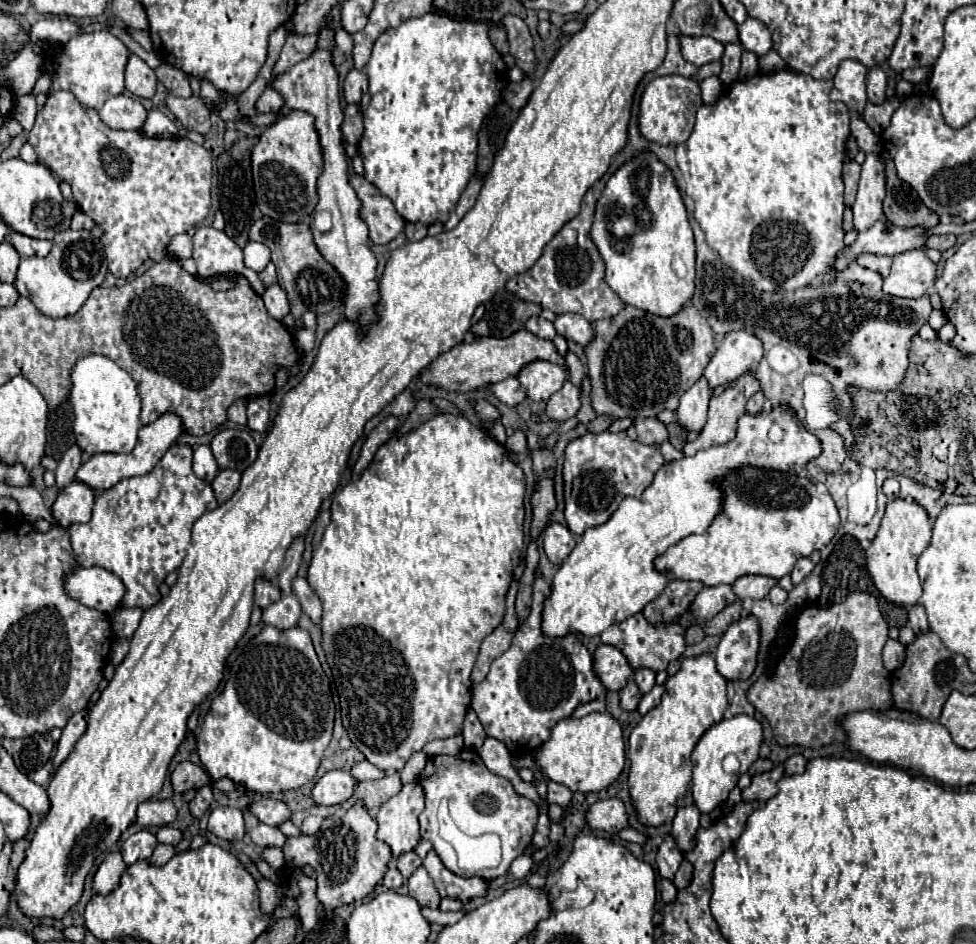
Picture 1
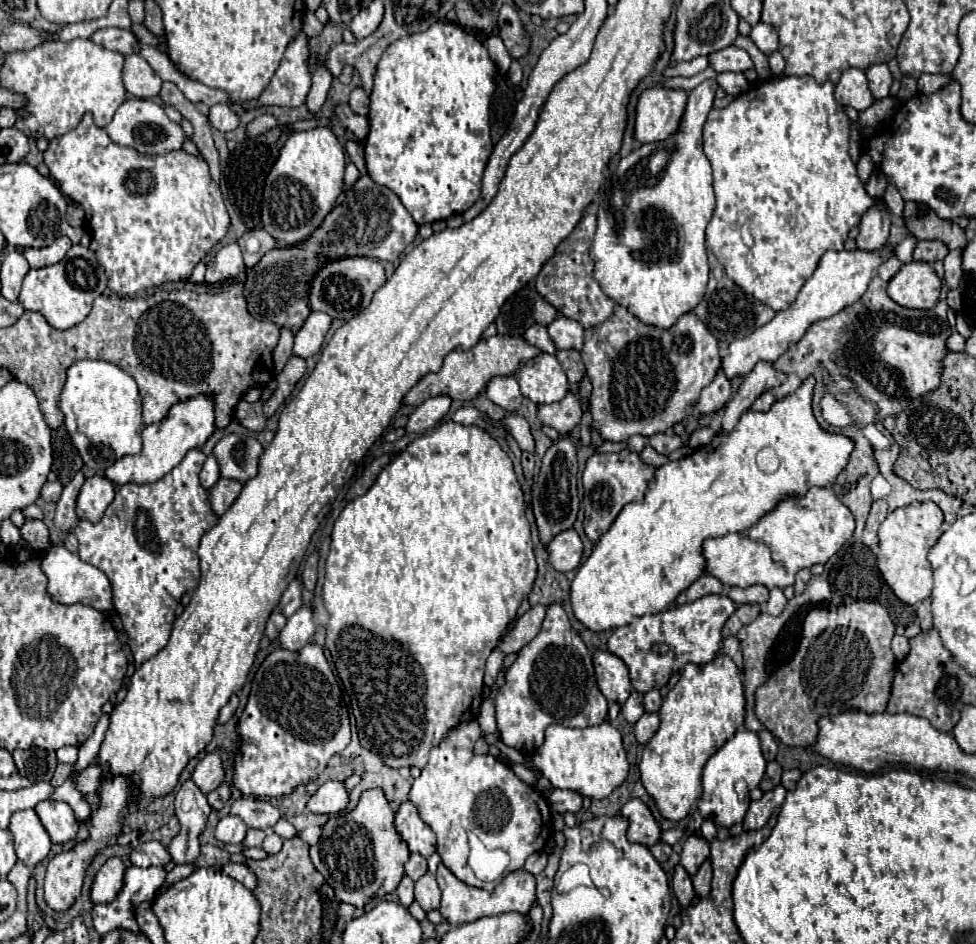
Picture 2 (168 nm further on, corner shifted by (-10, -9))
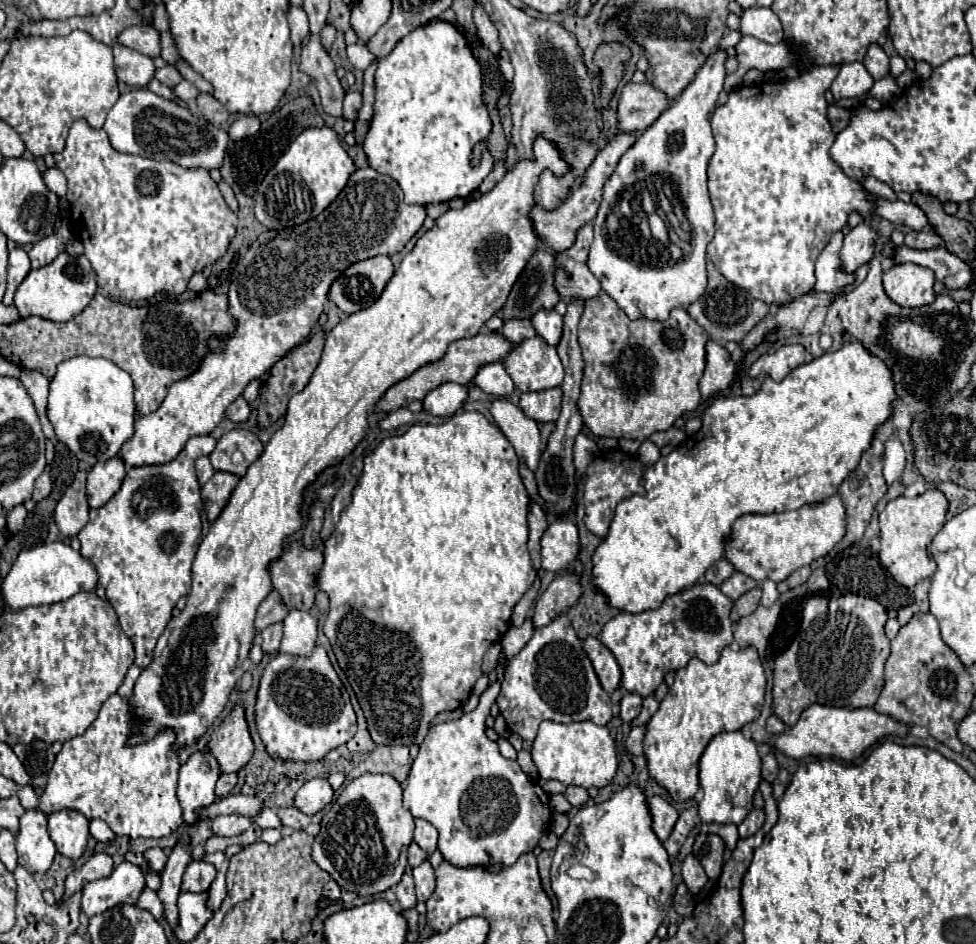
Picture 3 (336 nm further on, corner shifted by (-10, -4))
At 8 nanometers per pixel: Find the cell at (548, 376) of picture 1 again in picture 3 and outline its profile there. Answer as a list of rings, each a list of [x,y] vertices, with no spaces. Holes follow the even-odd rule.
[[[542,337],[516,345],[504,361],[504,367],[522,393],[554,389],[564,381],[564,367],[558,353]]]

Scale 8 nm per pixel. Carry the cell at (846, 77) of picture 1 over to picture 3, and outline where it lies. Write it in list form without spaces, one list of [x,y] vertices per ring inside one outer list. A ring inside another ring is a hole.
[[[858,61],[842,65],[838,77],[832,81],[832,95],[836,99],[852,99],[868,93],[868,89],[874,85],[872,75],[866,71],[866,67]]]

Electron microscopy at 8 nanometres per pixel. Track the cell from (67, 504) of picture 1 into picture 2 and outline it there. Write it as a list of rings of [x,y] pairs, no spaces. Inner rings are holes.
[[[102,474],[88,478],[78,494],[76,514],[80,520],[98,522],[114,500],[114,482]]]

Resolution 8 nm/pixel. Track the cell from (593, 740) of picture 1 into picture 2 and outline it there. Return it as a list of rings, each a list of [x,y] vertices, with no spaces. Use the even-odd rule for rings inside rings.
[[[602,722],[588,728],[566,728],[552,724],[546,728],[546,740],[534,754],[534,764],[554,788],[574,790],[588,798],[606,798],[628,776],[628,760],[622,746],[622,734],[610,724]]]

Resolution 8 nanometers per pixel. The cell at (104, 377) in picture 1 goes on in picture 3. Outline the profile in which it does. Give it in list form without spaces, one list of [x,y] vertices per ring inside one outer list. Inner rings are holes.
[[[72,357],[58,365],[54,379],[50,381],[48,397],[48,419],[54,425],[56,437],[82,461],[96,465],[98,461],[108,461],[118,455],[120,447],[134,435],[134,383],[132,377],[120,369],[116,363],[102,357]]]

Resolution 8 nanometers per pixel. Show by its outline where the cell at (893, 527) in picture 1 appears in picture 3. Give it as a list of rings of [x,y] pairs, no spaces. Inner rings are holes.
[[[928,489],[926,493],[908,499],[898,497],[886,505],[886,509],[880,513],[880,561],[890,571],[894,581],[904,585],[906,589],[914,589],[918,581],[928,579],[936,571],[936,563],[928,551],[932,537],[942,529],[946,521],[948,501],[944,493],[938,489]]]

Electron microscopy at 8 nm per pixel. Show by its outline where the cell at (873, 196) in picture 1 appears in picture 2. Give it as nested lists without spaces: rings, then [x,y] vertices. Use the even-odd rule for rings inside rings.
[[[872,206],[860,222],[856,248],[866,252],[880,250],[888,240],[888,230],[890,230],[890,214],[880,206]]]

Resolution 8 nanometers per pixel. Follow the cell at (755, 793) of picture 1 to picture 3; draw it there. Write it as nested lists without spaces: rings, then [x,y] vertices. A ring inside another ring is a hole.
[[[752,809],[748,813],[748,817],[738,825],[738,831],[740,831],[740,837],[750,837],[752,833],[756,833],[764,823],[764,809]]]

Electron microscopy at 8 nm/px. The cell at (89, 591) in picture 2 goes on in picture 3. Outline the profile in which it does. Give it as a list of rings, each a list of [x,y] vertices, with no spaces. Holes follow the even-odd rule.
[[[54,541],[18,553],[16,563],[2,581],[2,595],[4,595],[4,603],[10,609],[24,609],[32,605],[60,603],[80,593],[82,589],[96,591],[96,587],[98,587],[96,567],[64,541]]]

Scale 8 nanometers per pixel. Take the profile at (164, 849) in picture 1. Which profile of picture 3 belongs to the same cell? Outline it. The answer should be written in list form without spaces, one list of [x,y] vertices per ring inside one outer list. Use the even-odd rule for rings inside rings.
[[[128,861],[120,863],[106,879],[90,881],[82,891],[82,911],[88,917],[100,915],[120,903],[136,905],[140,893],[146,889],[146,873]]]

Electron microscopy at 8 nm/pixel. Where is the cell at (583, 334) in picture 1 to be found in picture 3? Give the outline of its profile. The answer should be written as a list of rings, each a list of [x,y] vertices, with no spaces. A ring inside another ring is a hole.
[[[540,311],[540,313],[536,313],[532,317],[532,325],[538,331],[538,335],[546,339],[548,345],[556,347],[560,343],[564,319],[556,311]]]

